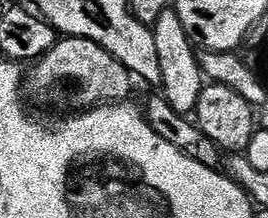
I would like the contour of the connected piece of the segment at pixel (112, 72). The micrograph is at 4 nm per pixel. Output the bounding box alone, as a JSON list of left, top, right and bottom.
[25,36,133,110]

